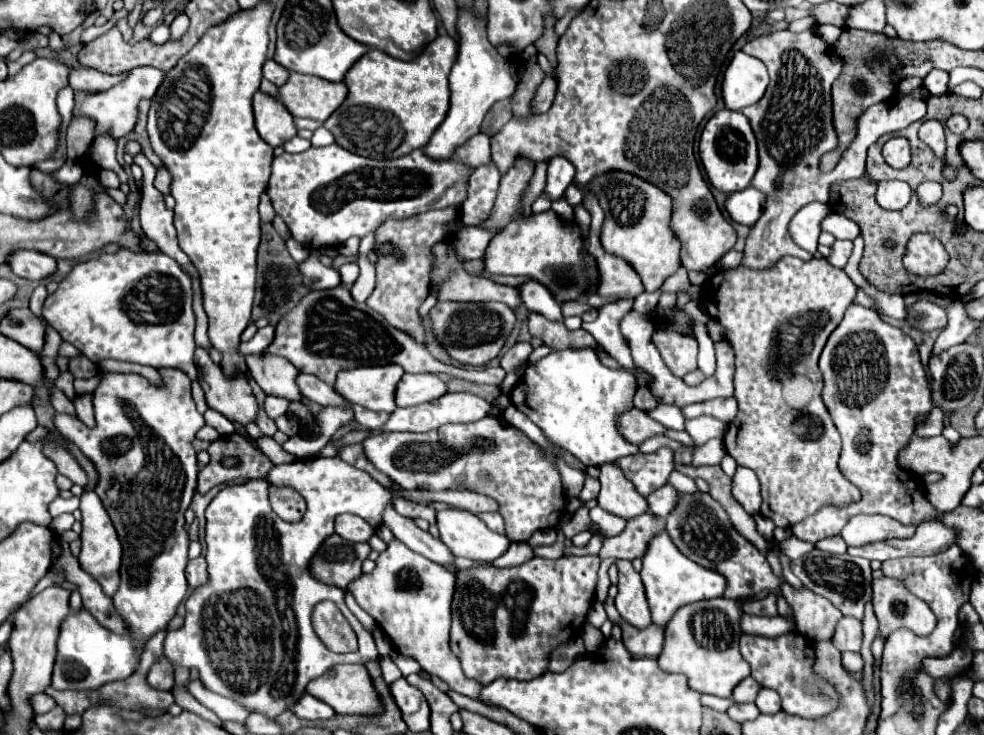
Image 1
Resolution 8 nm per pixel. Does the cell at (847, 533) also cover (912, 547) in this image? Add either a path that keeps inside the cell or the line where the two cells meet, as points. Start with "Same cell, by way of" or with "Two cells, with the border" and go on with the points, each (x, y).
Two cells, with the border (848, 546), (867, 545), (867, 543), (886, 541), (887, 539), (892, 538), (909, 538), (915, 534), (916, 528)

